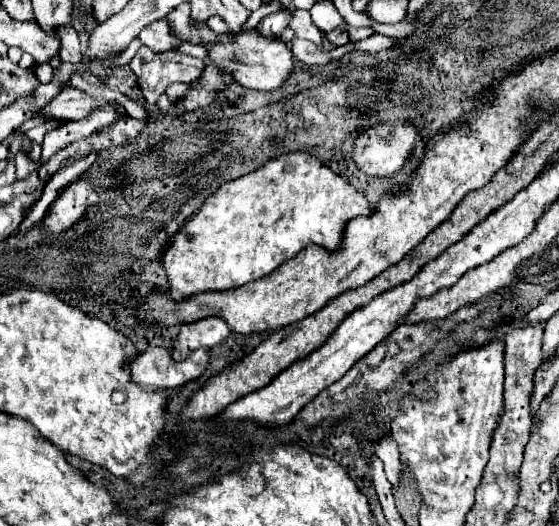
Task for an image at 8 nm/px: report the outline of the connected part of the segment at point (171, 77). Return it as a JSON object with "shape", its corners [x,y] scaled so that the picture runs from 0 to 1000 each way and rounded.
{"shape":[[[254,87],[236,110],[233,133],[243,141],[261,198],[275,202],[301,160],[347,156],[358,144],[358,133],[365,133],[365,114],[322,103],[315,95],[279,103]]]}

